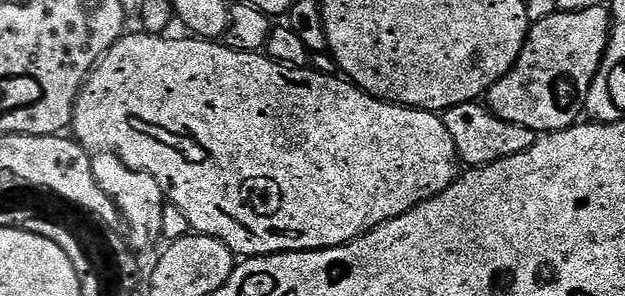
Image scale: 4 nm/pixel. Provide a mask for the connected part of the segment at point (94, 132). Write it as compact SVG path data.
M145 30L131 31L129 34L123 34L116 42L116 46L112 46L112 50L108 50L105 56L99 60L89 78L86 79L86 85L82 88L82 92L78 96L78 101L74 107L74 122L72 125L73 139L77 140L83 148L91 153L110 152L114 156L118 156L128 166L132 166L141 172L152 174L152 178L156 178L156 182L160 182L160 190L166 195L167 201L175 204L184 212L191 229L197 235L211 236L217 240L222 240L226 245L234 251L235 257L249 258L252 256L274 256L277 252L319 252L321 248L341 248L344 244L351 244L353 240L357 240L366 232L378 228L384 222L388 222L392 218L396 218L400 214L404 214L408 210L415 208L417 204L423 204L425 200L430 200L434 196L439 196L444 190L448 190L448 186L452 186L454 181L460 175L460 161L458 151L456 150L456 142L452 142L452 134L448 134L448 126L445 119L437 112L425 112L422 108L407 108L404 104L391 104L389 100L378 100L362 88L357 88L351 84L349 80L341 75L335 74L329 76L323 72L315 72L313 67L290 68L287 64L276 62L270 56L262 52L241 52L235 48L231 48L222 42L213 40L203 40L201 38L186 38L190 40L169 40L166 34L151 34Z

